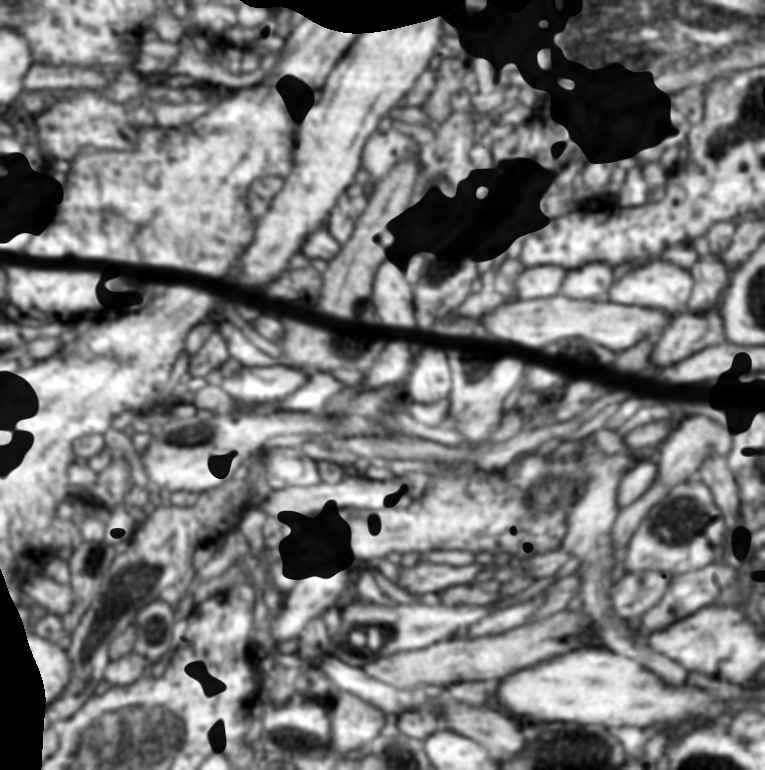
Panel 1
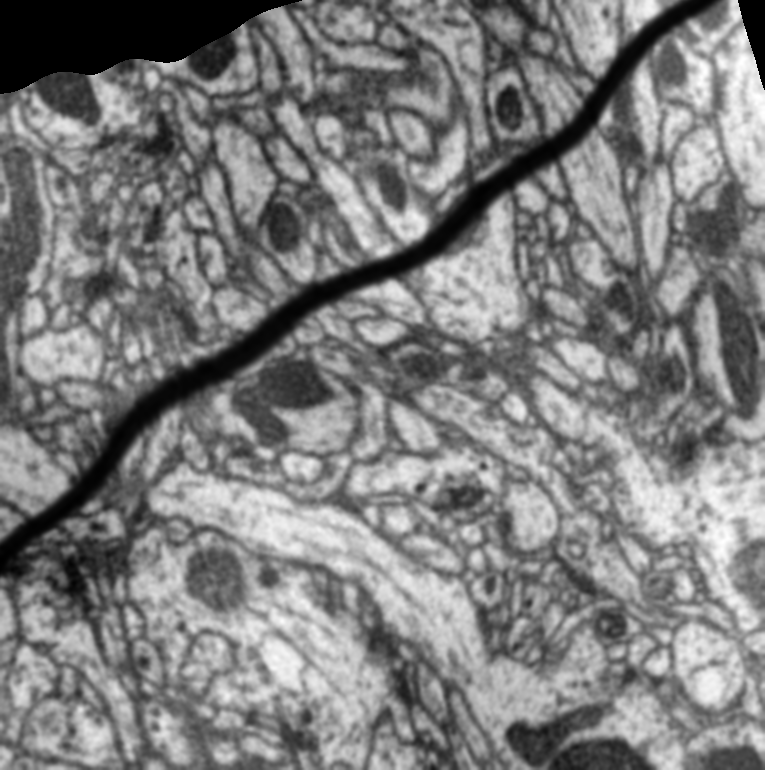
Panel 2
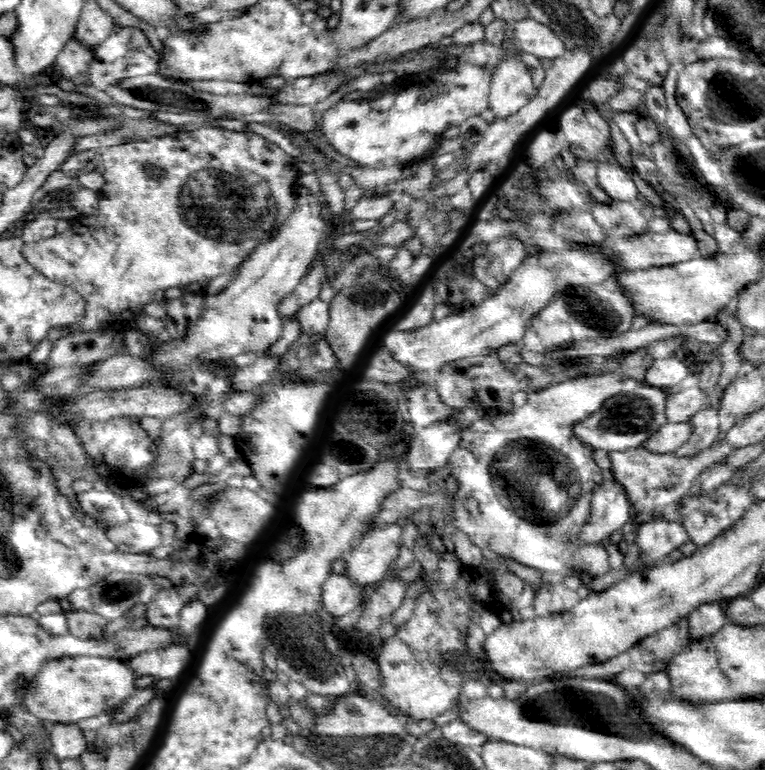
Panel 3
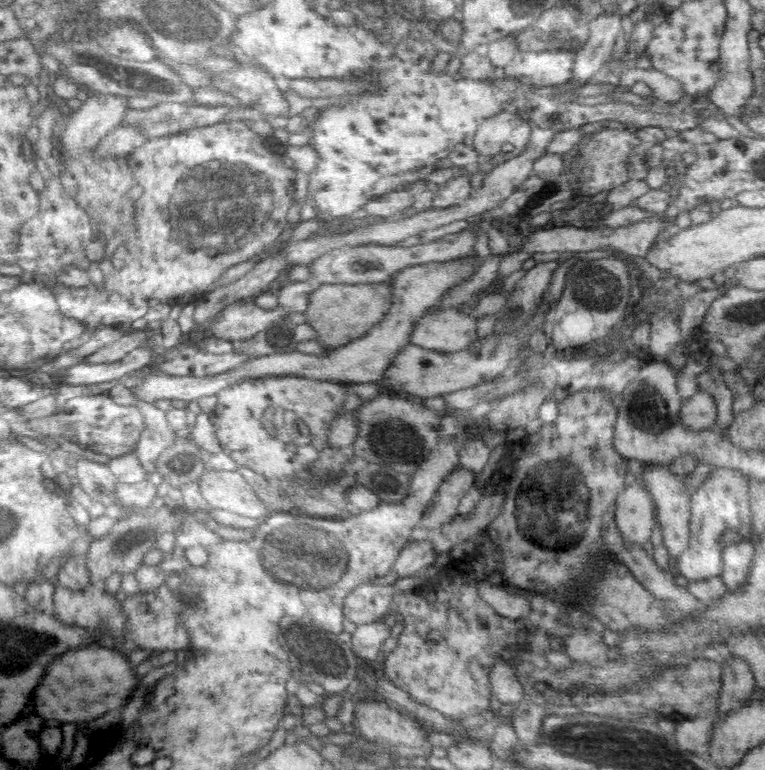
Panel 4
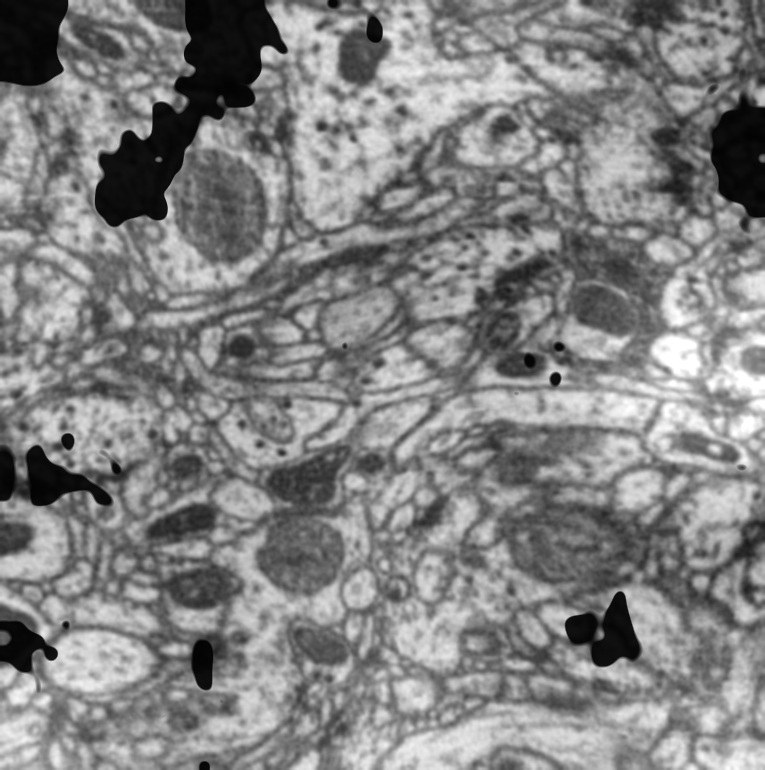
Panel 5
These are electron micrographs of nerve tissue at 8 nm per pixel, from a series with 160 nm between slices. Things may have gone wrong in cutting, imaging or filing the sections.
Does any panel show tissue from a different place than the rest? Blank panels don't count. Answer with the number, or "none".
none

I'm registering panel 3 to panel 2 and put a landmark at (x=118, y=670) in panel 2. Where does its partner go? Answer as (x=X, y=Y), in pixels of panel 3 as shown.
(x=143, y=100)

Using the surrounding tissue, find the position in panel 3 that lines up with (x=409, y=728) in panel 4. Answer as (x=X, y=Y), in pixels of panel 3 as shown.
(x=416, y=717)

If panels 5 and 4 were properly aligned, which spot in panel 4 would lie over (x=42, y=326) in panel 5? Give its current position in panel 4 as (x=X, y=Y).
(x=24, y=348)

